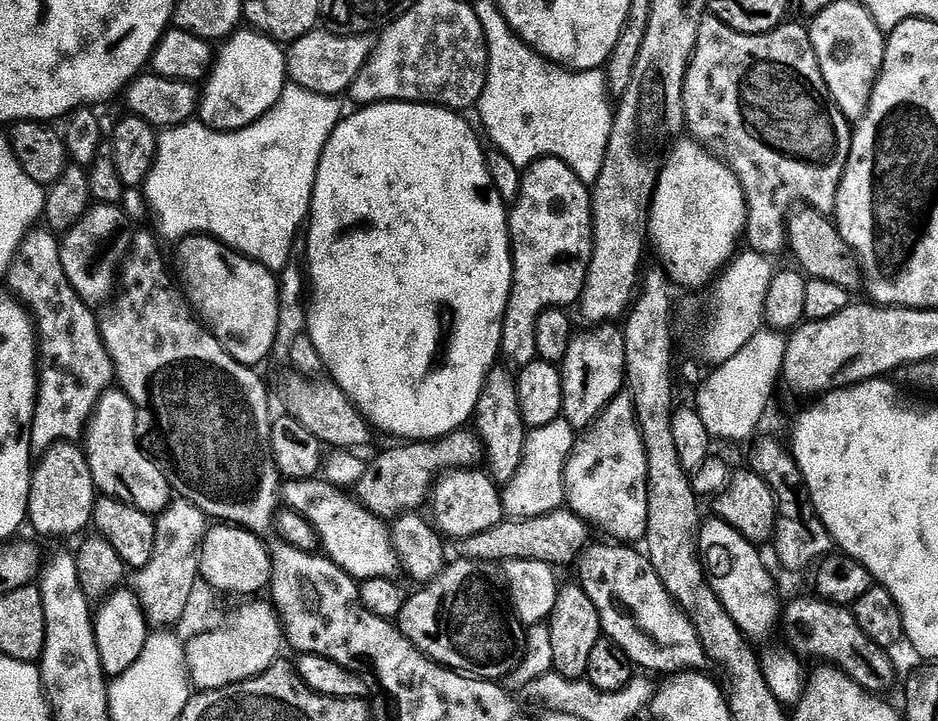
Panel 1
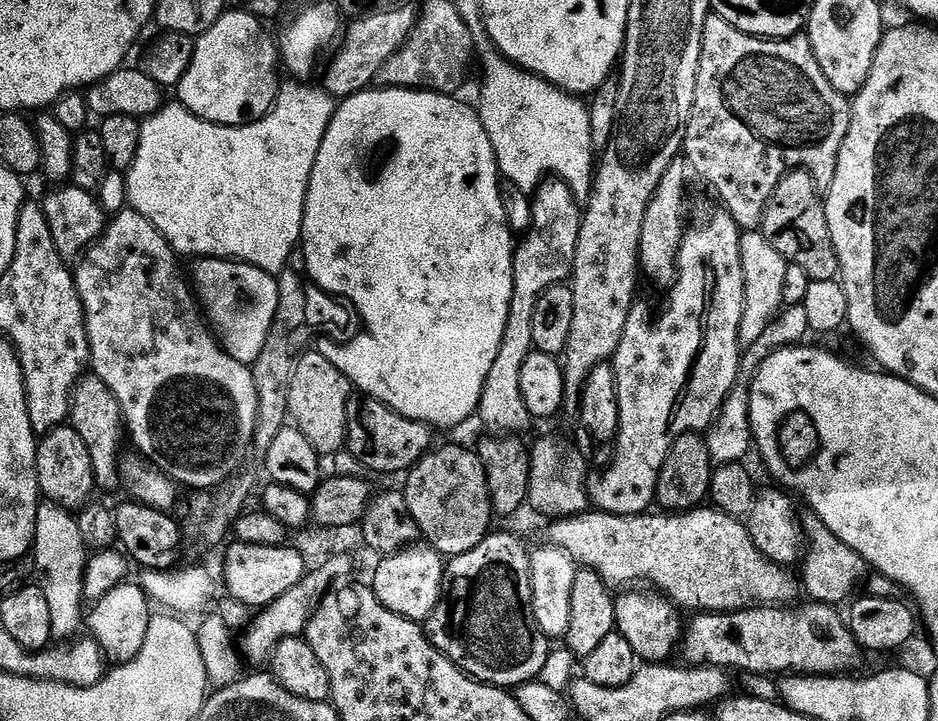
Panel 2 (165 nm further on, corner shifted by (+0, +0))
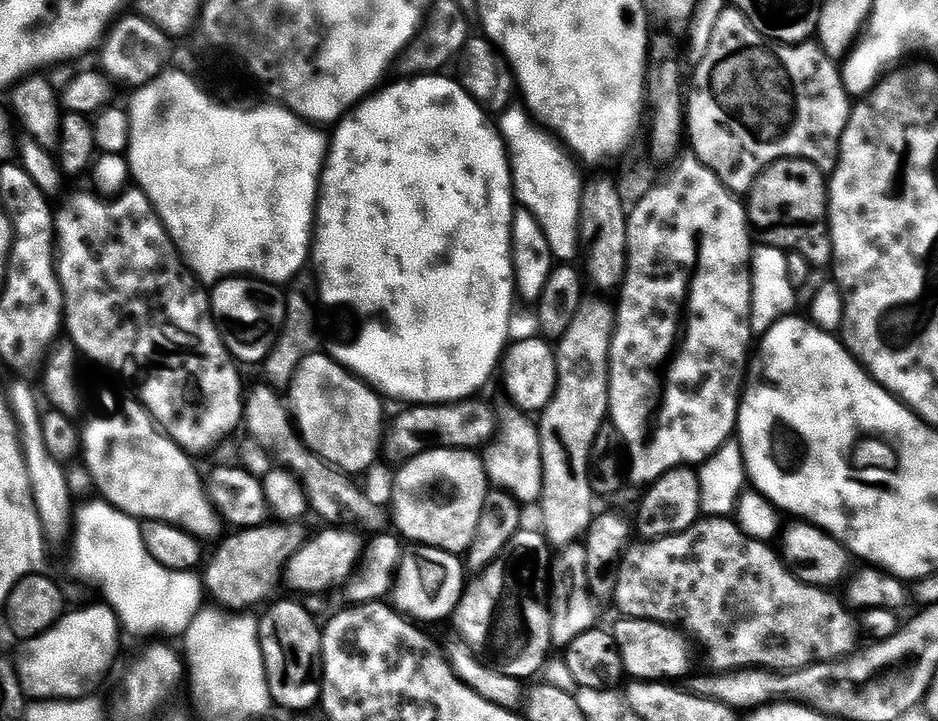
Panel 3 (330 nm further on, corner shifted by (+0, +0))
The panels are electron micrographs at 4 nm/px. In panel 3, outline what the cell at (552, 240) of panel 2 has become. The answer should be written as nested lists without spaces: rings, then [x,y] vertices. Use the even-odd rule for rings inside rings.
[[[515,406],[498,416],[496,433],[488,441],[482,452],[484,469],[489,481],[499,489],[511,492],[521,505],[535,505],[542,494],[542,446],[540,445],[540,430],[531,415],[525,414]]]

